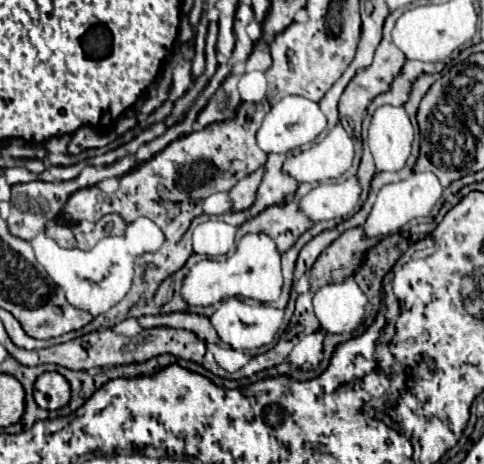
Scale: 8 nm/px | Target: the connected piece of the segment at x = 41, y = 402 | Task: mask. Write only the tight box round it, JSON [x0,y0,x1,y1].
[34,372,70,410]

